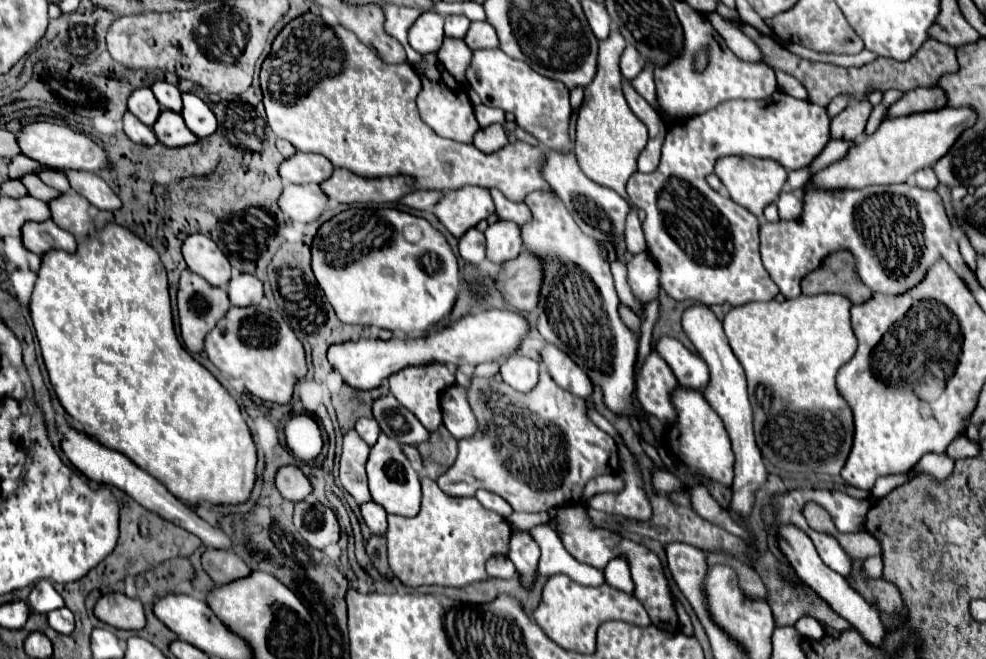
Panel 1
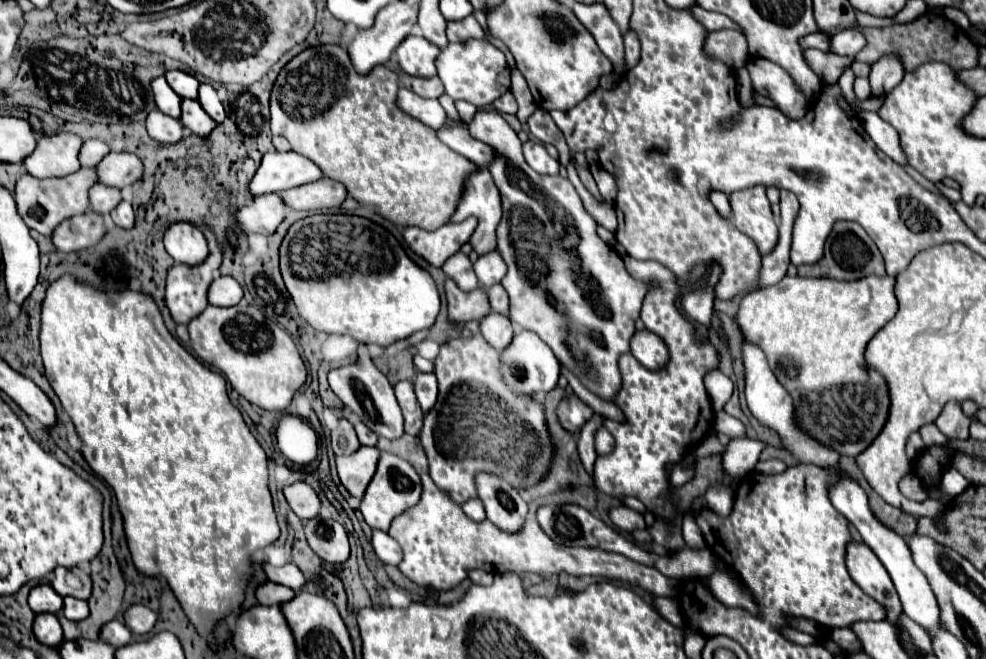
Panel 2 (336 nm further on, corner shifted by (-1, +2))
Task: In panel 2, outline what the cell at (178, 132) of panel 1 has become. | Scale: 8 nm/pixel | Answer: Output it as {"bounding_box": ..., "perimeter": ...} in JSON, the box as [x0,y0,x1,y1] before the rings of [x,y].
{"bounding_box":[180,98,216,138],"perimeter":[[[190,98],[182,100],[182,118],[180,120],[186,128],[190,128],[196,136],[202,136],[202,138],[208,136],[216,126],[216,122],[202,110],[200,102],[190,100]]]}

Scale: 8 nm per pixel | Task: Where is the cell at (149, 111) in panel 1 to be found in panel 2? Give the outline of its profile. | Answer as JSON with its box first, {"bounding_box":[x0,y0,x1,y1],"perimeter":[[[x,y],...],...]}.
{"bounding_box":[152,76,182,118],"perimeter":[[[164,76],[152,80],[152,90],[154,90],[158,110],[162,110],[164,114],[168,114],[172,118],[180,118],[180,102],[182,102],[182,98],[170,88],[170,84],[166,82]]]}

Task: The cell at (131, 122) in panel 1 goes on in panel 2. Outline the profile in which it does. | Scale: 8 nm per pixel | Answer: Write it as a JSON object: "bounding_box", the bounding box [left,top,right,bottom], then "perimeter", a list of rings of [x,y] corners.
{"bounding_box":[146,110,184,144],"perimeter":[[[152,110],[146,118],[146,128],[148,134],[164,144],[176,144],[178,140],[182,140],[184,136],[184,126],[180,120],[170,118],[166,114],[162,114],[160,110]]]}

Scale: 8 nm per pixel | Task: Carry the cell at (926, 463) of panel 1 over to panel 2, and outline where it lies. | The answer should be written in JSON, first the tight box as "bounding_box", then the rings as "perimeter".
{"bounding_box":[936,402,970,440],"perimeter":[[[948,402],[940,414],[940,418],[936,420],[936,426],[948,436],[948,438],[958,438],[958,440],[966,440],[968,438],[968,426],[970,426],[970,418],[962,412],[960,402]]]}

